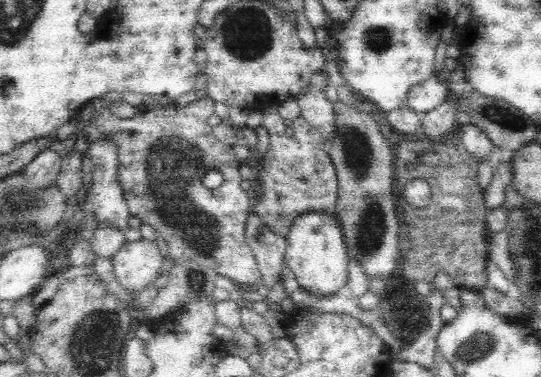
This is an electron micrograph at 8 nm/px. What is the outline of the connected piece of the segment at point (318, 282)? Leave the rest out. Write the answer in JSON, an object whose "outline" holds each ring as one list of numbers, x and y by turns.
{"outline":[[332,210,327,212,306,212,294,220,286,240,285,264,294,273,299,288,316,297,337,294,347,284,349,257,346,240,339,220]]}

